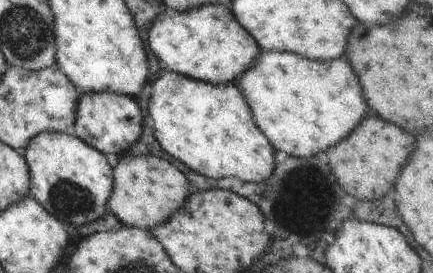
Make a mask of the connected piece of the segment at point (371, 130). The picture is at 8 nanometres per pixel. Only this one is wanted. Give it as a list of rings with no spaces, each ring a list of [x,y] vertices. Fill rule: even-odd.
[[[374,115],[365,116],[361,124],[341,142],[326,151],[329,166],[344,191],[356,199],[384,198],[388,187],[394,187],[408,155],[414,151],[414,135],[382,121]]]

